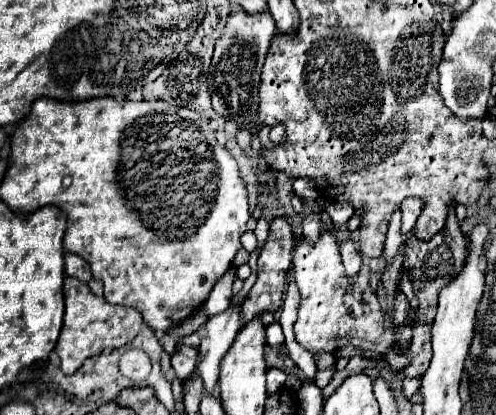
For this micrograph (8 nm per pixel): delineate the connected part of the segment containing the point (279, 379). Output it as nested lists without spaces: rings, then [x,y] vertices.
[[[269,369],[267,371],[267,395],[275,395],[283,389],[285,385],[285,371],[281,369]]]

